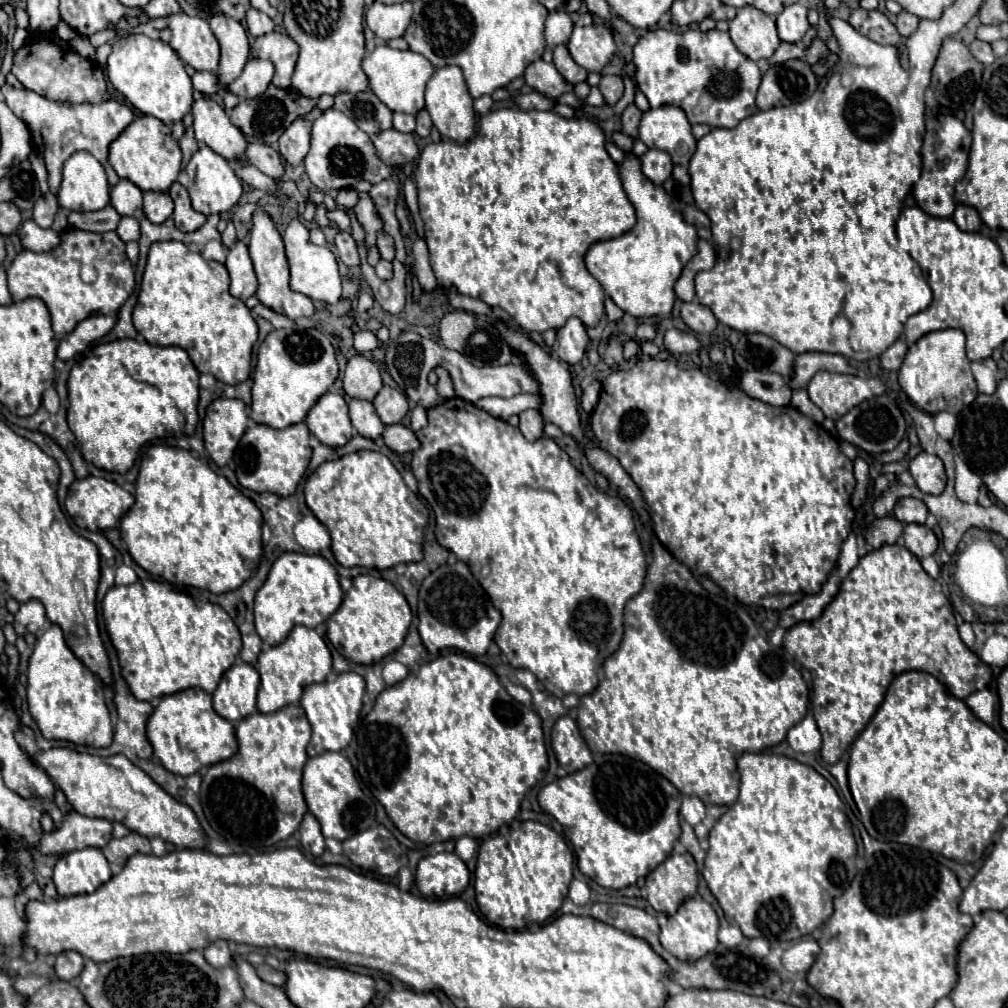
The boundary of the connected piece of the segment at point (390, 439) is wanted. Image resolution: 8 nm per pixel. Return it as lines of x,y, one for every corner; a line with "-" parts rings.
396,424
396,426
386,426
384,434
382,434
386,446
398,454
404,452
414,452
420,448
420,440
416,438
416,434
406,428
404,424

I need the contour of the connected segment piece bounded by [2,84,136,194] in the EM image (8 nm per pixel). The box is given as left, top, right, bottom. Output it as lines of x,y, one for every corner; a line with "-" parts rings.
8,84
2,86
2,94
4,94
4,102
10,106
10,110
20,120
24,120
26,126
30,128
32,142
34,142
34,152
38,156
42,156
44,162
46,162
48,186
50,186
52,194
56,194
60,190
62,164
76,150
88,150
90,154
94,154
100,160
100,164
106,168
110,186
118,184
120,176
114,172
114,168
108,162
108,148
124,132
124,128
128,128
128,124
134,122
136,114
130,106
124,106
116,100
106,100
106,102
96,104
96,106
92,106
92,104
52,102
52,100
32,92
32,90
14,88
14,86
8,86

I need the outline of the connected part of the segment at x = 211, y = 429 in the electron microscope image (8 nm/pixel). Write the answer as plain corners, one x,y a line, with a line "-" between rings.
218,398
214,400
204,416
204,444
210,458
218,466
226,466
246,432
248,416
246,404
242,400

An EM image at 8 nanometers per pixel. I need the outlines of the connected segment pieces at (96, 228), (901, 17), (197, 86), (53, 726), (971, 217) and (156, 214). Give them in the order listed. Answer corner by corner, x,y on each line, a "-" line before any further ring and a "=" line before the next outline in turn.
106,206
104,210
98,212
68,212
68,226
76,230
104,234
116,230
120,218
122,216
112,206
=
902,10
902,12
898,14
898,20
896,20
896,30
900,32
900,36
906,38
906,36
910,36
910,34
916,30
918,22
920,22
920,18
916,18
914,14
=
196,72
192,76
194,90
206,96
214,96
214,72
=
50,626
34,646
28,662
28,710
48,740
68,740
92,748
108,748
112,744
112,722
104,702
102,684
96,676
70,652
58,626
=
960,204
960,206
956,208
956,212
954,212
952,218
954,218
954,222
960,226
960,230
964,230
964,232
978,232
980,226
982,226
980,214
978,214
974,208
964,206
964,204
=
144,192
144,216
154,222
162,224
166,218
172,216
174,202
168,192

